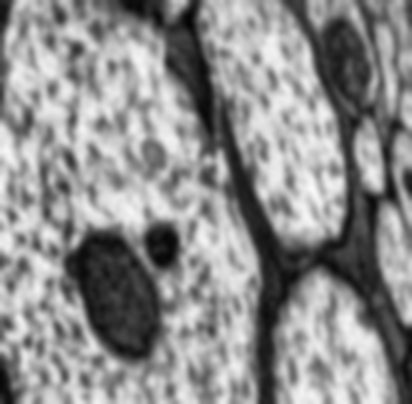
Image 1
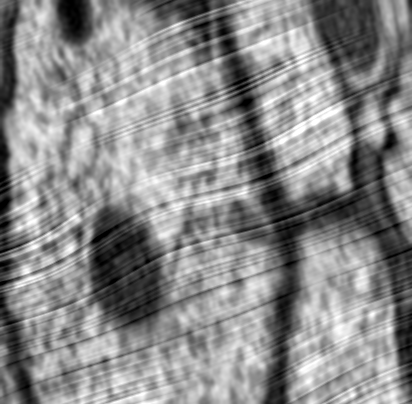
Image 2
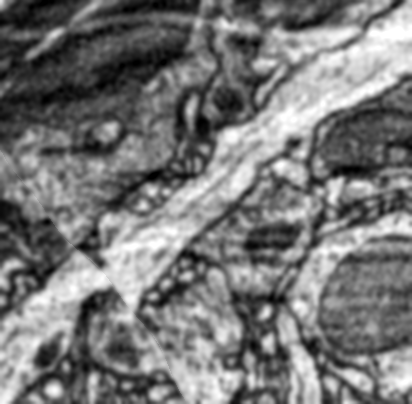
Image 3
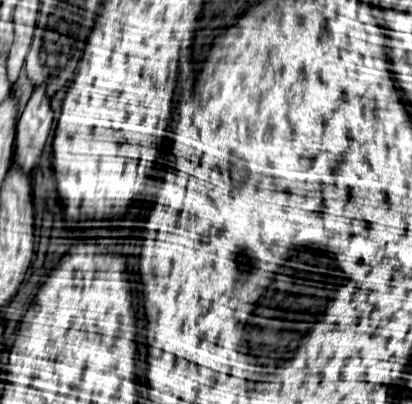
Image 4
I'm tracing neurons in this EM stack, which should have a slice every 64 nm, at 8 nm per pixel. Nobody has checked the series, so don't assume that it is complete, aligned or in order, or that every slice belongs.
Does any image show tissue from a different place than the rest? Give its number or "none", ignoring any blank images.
3

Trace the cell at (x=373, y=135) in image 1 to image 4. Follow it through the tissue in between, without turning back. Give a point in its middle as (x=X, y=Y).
(x=34, y=127)

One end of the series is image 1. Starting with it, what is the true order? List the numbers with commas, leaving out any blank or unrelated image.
1, 4, 2

